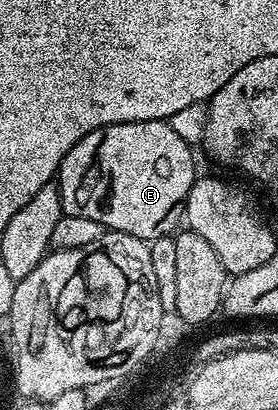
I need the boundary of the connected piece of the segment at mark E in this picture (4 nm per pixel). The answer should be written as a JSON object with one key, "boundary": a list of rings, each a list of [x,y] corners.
{"boundary":[[[170,120],[130,121],[129,123],[117,123],[116,125],[106,125],[100,129],[94,129],[89,135],[82,137],[78,143],[63,156],[63,161],[59,164],[57,184],[59,186],[59,194],[61,195],[63,216],[93,219],[97,223],[101,223],[104,230],[128,233],[148,243],[161,239],[162,237],[172,236],[172,234],[180,228],[181,222],[184,220],[184,205],[190,188],[193,187],[197,178],[197,172],[195,172],[195,157],[191,153],[194,153],[192,146],[187,145],[185,139],[181,139],[181,135],[177,135],[177,131],[173,131]]]}

